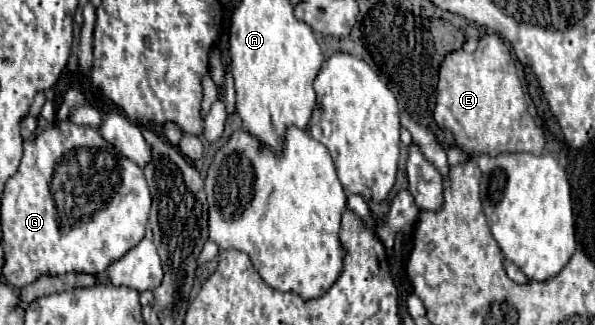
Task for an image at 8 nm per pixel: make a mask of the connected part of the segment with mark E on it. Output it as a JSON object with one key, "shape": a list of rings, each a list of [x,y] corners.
{"shape":[[[484,34],[472,54],[454,50],[442,60],[436,86],[434,120],[440,128],[454,134],[454,142],[466,154],[542,154],[544,150],[544,134],[528,114],[512,54],[498,34]]]}

